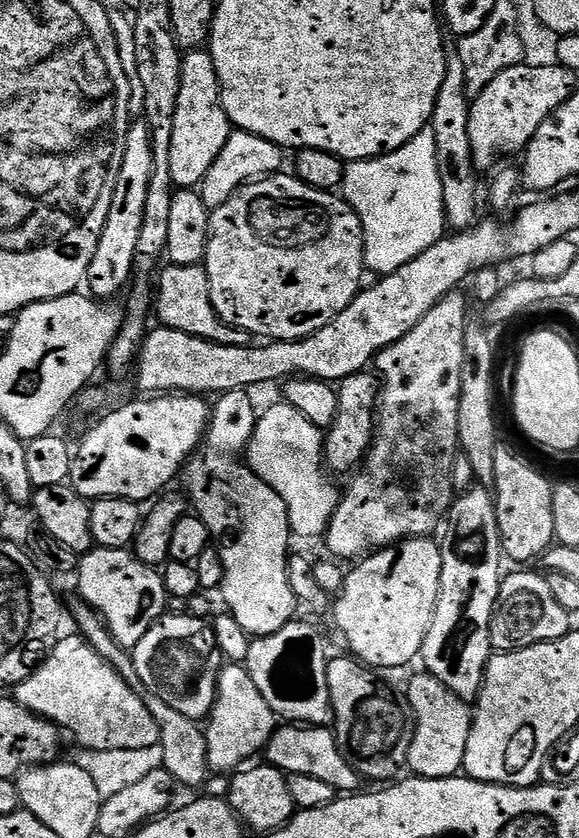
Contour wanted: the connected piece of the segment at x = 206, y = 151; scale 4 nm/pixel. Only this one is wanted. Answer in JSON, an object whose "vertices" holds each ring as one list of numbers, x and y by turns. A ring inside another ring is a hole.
{"vertices":[[192,50,182,59,182,78,178,90,178,106,174,110,174,134,170,138,170,178,177,189,195,189,206,178,206,170,214,166,214,158,222,154,233,125,220,101,218,70,211,51]]}

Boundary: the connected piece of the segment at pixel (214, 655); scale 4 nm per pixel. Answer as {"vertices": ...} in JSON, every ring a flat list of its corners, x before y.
{"vertices":[[165,614,154,622,154,626,150,626,150,630,146,630,142,642,138,642,135,648,131,649,131,654,134,670,138,670,141,685,158,698,162,698,166,706,174,706,178,714,197,722,211,717,212,707,215,706,218,695,220,669,224,667,226,661,220,652,212,624,207,619,191,614,184,616]]}

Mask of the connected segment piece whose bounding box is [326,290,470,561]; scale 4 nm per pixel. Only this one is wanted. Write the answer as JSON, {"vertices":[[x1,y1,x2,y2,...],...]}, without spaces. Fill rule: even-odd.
{"vertices":[[457,290,442,298,442,302,438,302,438,306,434,306,434,310,430,310,430,314,426,314,426,318,422,318,422,322,418,322,410,334,386,346,386,350,375,358,374,368,382,381,376,435,359,469,360,477,349,486,348,492,346,488,341,495,340,505,328,523,326,533,328,548,333,552,331,555,341,561,355,561,379,549,395,546,401,540,417,536,431,537,432,531,439,524,441,527,452,507,452,467,460,447,458,402,462,390,462,350,464,332,470,323,469,297,464,297,462,293]]}

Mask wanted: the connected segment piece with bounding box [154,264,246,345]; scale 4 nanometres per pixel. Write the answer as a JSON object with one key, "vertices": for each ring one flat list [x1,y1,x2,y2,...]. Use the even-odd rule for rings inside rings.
{"vertices":[[168,264,165,272,159,273,160,285,154,288,154,316,161,325,173,328,179,332,185,332,191,336,197,336,203,340,209,340,212,344,239,344,246,340,245,333,238,328,231,328,217,316,214,310,214,302,210,298,210,286,208,285,208,272,201,265,178,266]]}

